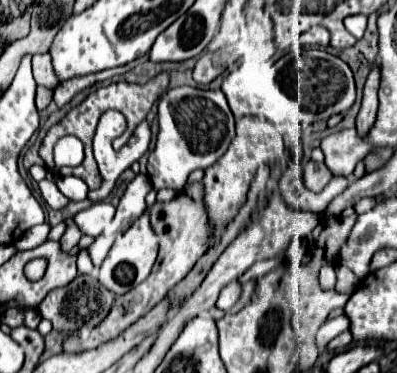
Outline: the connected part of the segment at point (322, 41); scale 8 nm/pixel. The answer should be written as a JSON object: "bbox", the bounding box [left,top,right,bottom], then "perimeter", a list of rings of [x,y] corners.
{"bbox":[303,27,329,47],"perimeter":[[[311,27],[303,35],[305,45],[317,45],[317,47],[327,47],[329,45],[329,31],[323,27]]]}

